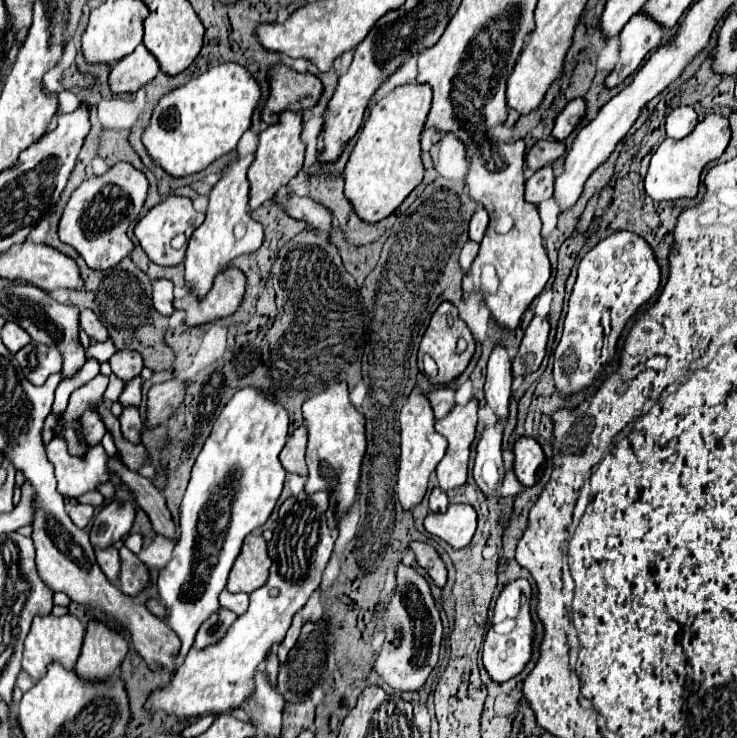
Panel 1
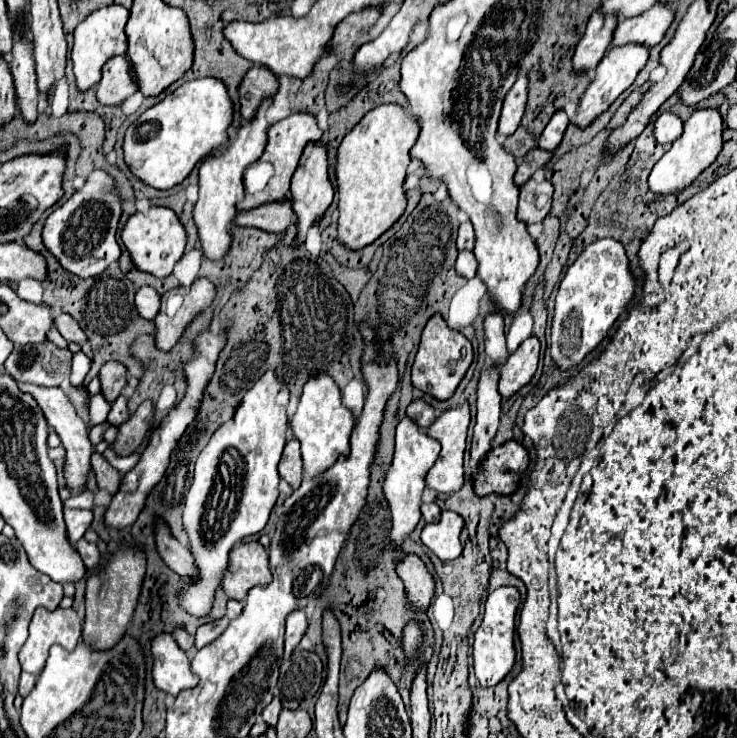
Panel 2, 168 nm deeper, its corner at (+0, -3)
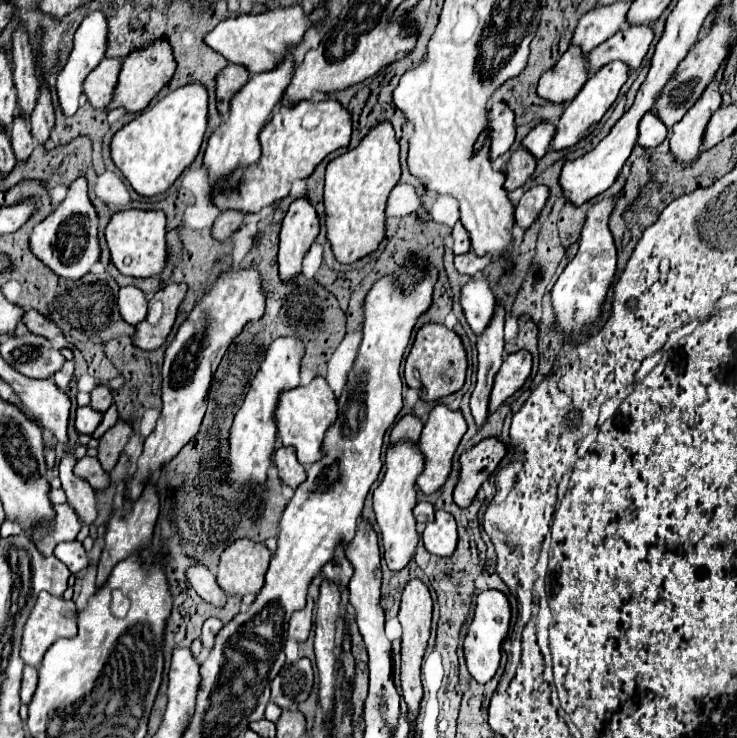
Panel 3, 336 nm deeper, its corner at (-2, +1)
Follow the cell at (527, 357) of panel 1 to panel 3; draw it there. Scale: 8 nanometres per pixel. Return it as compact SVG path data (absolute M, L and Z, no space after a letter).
M518 350L506 356L502 368L494 378L494 388L490 396L490 412L494 412L506 398L510 398L522 384L528 380L532 372L532 356L528 350Z

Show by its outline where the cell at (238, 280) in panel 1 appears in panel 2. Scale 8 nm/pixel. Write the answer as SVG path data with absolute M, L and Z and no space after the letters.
M206 278L194 280L190 288L174 288L162 294L160 312L154 318L154 346L162 352L168 352L178 342L184 328L194 320L194 316L210 306L214 294L214 284Z

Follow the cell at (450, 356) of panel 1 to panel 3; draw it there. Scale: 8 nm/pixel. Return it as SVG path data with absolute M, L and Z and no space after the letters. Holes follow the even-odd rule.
M430 322L430 324L424 324L416 334L414 346L406 358L404 378L410 388L420 390L422 400L430 402L430 400L440 400L444 396L458 392L464 386L466 368L468 368L468 360L466 360L466 350L460 336L454 330L446 328L444 324ZM414 368L418 368L420 378L414 376Z

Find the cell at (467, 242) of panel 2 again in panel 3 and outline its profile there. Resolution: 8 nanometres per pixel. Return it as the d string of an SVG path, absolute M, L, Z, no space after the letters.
M462 222L454 224L452 238L454 238L454 254L466 254L470 250L470 236L468 230L462 228Z

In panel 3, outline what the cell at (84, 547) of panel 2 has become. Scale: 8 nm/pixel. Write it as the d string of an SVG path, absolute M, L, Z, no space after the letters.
M78 540L58 544L56 550L54 550L54 554L56 554L56 558L58 558L60 562L64 562L64 564L70 568L70 572L74 572L74 574L88 566L88 554L86 554L82 542L78 542Z

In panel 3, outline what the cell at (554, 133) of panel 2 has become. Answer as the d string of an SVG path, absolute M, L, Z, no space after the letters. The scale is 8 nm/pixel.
M540 122L536 128L530 130L530 134L524 138L522 146L528 148L536 158L542 158L550 150L550 142L556 134L554 124L550 122Z

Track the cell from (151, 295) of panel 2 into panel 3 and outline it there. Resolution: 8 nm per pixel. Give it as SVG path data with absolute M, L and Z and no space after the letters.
M126 286L126 288L120 288L118 308L124 320L128 320L128 324L138 324L148 314L148 298L140 288Z

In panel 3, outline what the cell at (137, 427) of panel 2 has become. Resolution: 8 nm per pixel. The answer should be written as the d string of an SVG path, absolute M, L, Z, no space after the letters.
M120 420L116 422L102 438L100 438L100 452L98 452L98 458L100 458L100 464L102 468L106 468L108 472L116 466L124 446L128 444L128 440L134 436L134 428L132 428L132 422L130 420Z

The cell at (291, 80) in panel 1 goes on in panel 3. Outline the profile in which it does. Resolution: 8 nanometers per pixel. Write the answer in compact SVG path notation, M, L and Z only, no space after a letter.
M228 64L228 68L224 68L224 72L220 72L218 76L218 110L222 114L222 118L226 120L230 114L230 100L238 94L238 90L250 80L250 72L244 66L236 66L236 64Z

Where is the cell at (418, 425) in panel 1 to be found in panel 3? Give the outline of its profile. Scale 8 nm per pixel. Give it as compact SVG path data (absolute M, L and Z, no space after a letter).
M400 440L386 448L386 474L380 486L374 490L374 512L382 532L384 558L390 570L402 570L414 556L414 548L418 544L416 518L412 508L416 506L416 478L424 472L424 454L418 442Z

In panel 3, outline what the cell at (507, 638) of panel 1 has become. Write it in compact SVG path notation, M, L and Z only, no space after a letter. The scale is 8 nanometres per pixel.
M484 590L476 596L476 612L474 612L474 620L472 620L466 640L464 640L464 654L466 654L466 666L468 666L470 676L480 684L486 684L496 674L496 670L500 666L502 642L508 636L510 616L512 616L510 602L504 592Z

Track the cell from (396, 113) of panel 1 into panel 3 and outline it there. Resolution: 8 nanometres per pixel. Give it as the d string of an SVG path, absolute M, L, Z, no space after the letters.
M388 120L378 122L354 150L340 154L326 166L326 226L332 252L342 264L356 262L374 252L386 234L386 200L400 180L400 146Z

